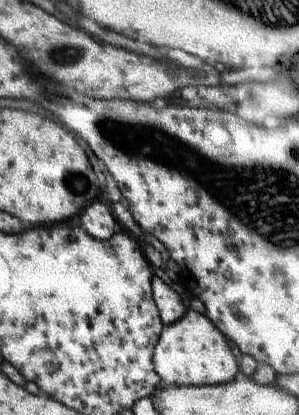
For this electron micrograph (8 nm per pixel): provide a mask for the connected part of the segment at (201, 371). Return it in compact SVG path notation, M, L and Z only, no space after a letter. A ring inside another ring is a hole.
M189 308L178 322L165 325L154 347L152 364L160 378L170 386L224 384L240 374L238 362L224 335L203 314Z

